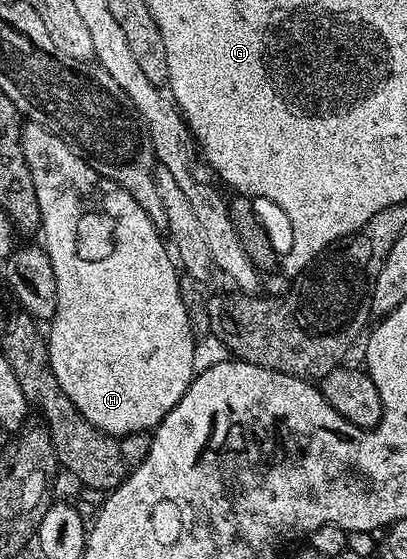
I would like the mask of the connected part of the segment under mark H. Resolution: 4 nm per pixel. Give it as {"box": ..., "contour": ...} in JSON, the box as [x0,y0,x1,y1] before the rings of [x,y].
{"box":[23,121,197,436],"contour":[[[28,121],[23,128],[23,151],[29,164],[29,172],[33,176],[33,188],[37,192],[41,235],[43,234],[41,245],[53,264],[53,276],[57,276],[57,308],[55,317],[49,323],[51,334],[49,330],[46,335],[47,355],[53,376],[57,376],[57,384],[61,384],[65,396],[69,396],[69,400],[75,402],[79,415],[98,430],[102,430],[104,434],[122,436],[154,431],[163,417],[175,407],[177,400],[185,396],[191,379],[197,373],[193,368],[196,339],[192,337],[189,328],[189,316],[185,304],[181,304],[179,291],[181,274],[173,261],[172,251],[165,243],[164,235],[153,224],[153,220],[145,216],[145,208],[141,208],[141,204],[137,204],[137,200],[133,200],[133,196],[129,196],[125,188],[115,185],[113,180],[102,178],[68,142],[61,140],[61,136],[57,136],[41,124]]]}

